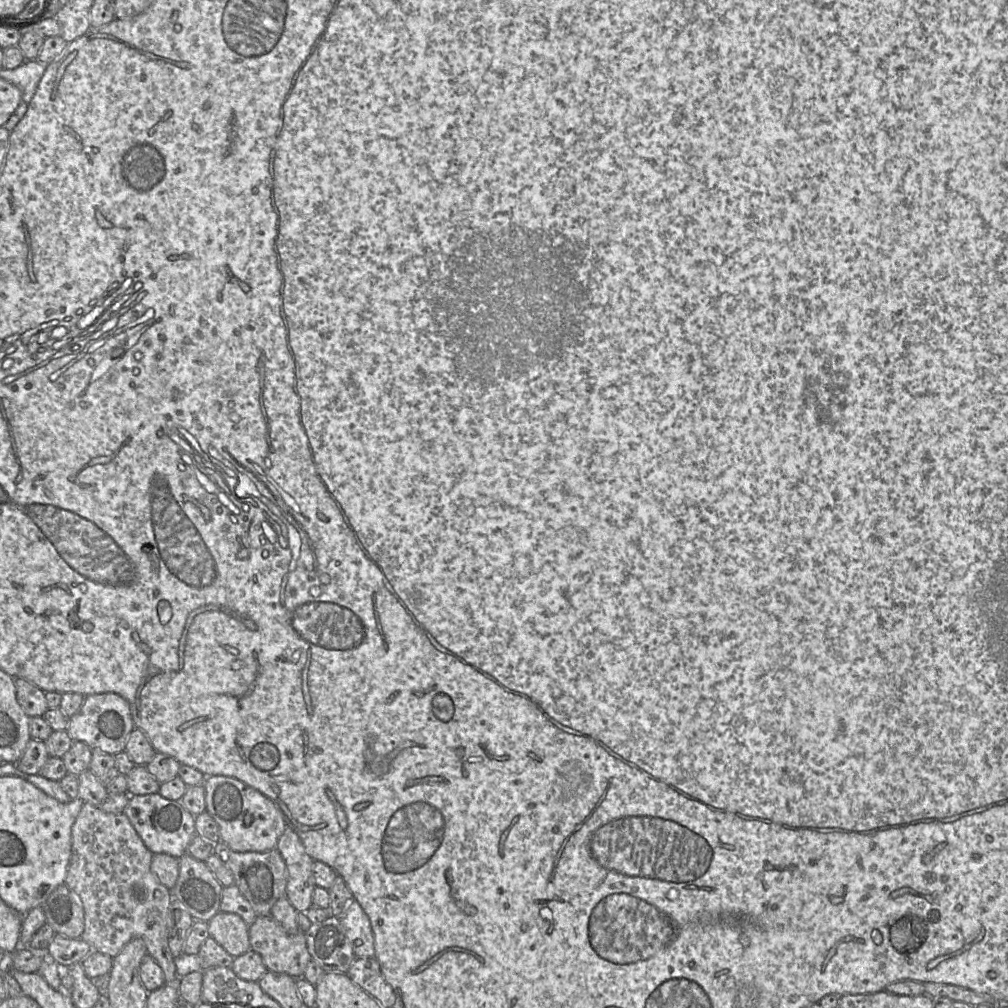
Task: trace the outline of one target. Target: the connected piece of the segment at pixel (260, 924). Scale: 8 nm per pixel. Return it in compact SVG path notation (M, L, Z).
M271 915L260 916L249 925L251 950L257 952L269 971L303 977L312 959L304 932L288 933Z

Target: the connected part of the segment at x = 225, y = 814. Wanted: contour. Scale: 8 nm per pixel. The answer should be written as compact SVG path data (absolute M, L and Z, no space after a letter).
M208 776L204 780L206 812L219 827L220 841L236 852L266 852L275 849L287 827L278 806L258 790L227 776Z

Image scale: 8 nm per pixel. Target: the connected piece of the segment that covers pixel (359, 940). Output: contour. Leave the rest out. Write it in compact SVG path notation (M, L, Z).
M353 898L338 917L356 958L375 956L370 920L360 904Z

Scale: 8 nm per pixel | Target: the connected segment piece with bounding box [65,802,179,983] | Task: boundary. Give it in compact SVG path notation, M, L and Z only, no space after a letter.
M84 802L73 826L72 826L72 850L70 862L68 865L67 875L65 878L66 885L72 889L79 897L83 908L84 908L84 930L81 938L87 942L92 951L97 951L102 954L108 955L114 958L116 955L120 953L122 948L132 939L141 938L147 948L147 954L154 958L154 960L159 964L162 968L165 982L166 983L176 983L178 980L178 976L176 973L176 966L174 962L174 958L168 945L168 913L170 904L172 901L170 889L161 884L156 877L151 872L151 861L152 861L153 853L148 850L148 848L143 843L142 839L139 837L134 827L130 823L129 819L124 813L113 814L107 813L101 810L98 805L94 805L89 802Z

